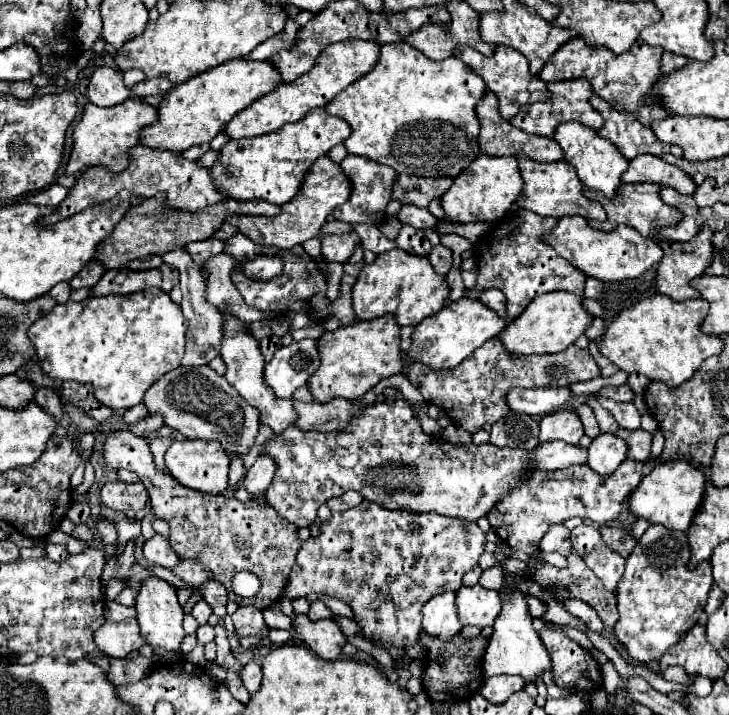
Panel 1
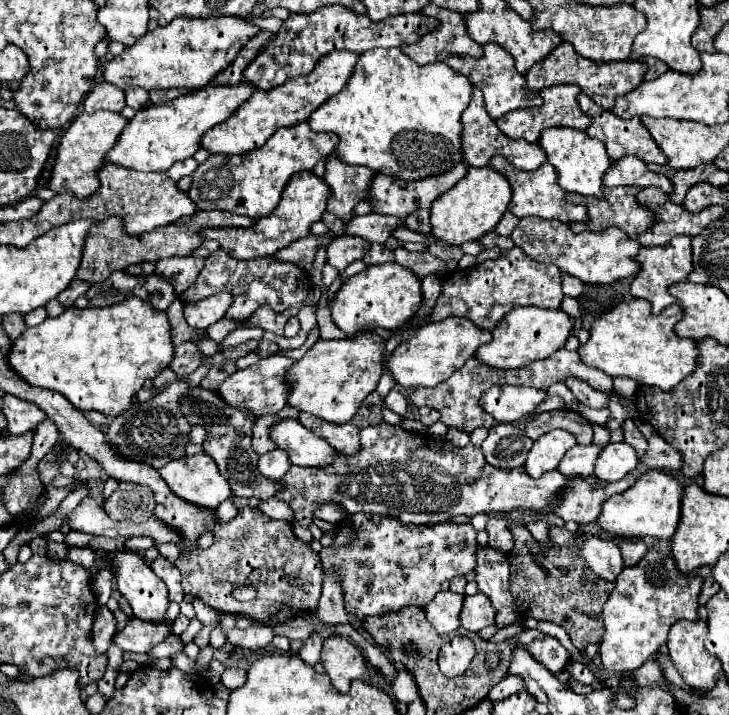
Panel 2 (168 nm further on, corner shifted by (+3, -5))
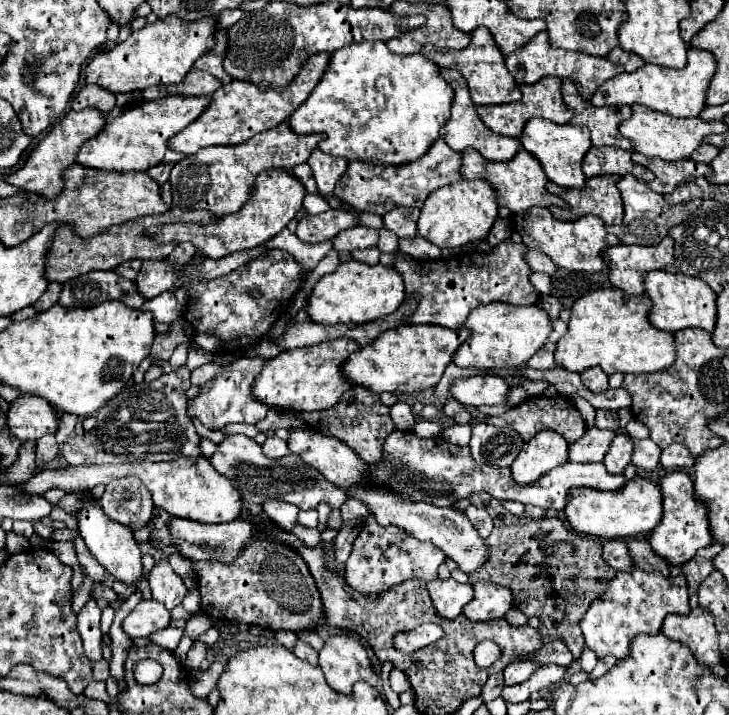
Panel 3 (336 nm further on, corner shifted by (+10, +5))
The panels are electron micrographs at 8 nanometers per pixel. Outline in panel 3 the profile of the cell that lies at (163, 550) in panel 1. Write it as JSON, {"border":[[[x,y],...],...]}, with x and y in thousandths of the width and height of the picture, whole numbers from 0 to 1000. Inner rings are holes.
{"border":[[[217,783],[203,806],[209,836],[222,842],[230,853],[250,845],[252,834],[258,831],[250,808],[236,797],[236,792],[228,783]]]}

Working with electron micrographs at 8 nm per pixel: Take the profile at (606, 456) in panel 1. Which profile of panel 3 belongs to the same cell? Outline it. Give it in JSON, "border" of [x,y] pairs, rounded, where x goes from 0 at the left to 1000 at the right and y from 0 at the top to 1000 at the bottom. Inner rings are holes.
{"border":[[[850,604],[842,613],[842,618],[840,618],[840,624],[837,624],[837,629],[834,629],[831,641],[829,641],[831,657],[837,663],[853,663],[853,657],[864,649],[867,629],[870,629],[870,618],[864,615],[864,610],[859,610],[856,604]]]}

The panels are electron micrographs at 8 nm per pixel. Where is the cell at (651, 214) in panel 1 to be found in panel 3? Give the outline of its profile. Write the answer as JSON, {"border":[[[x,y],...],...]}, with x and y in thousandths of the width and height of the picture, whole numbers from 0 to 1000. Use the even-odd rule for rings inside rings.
{"border":[[[845,246],[807,249],[798,266],[768,263],[760,255],[752,255],[749,266],[754,271],[765,271],[779,285],[779,291],[774,294],[763,288],[752,291],[757,302],[765,308],[787,308],[804,299],[815,299],[826,305],[829,313],[853,313],[856,288],[853,288],[850,269],[845,263]]]}

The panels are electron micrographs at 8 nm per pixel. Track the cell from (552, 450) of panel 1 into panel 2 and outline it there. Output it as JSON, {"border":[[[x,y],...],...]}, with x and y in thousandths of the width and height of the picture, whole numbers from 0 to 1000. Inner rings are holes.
{"border":[[[786,624],[764,652],[767,660],[775,660],[775,666],[808,666],[813,663],[813,646],[822,638],[824,627],[822,624]]]}

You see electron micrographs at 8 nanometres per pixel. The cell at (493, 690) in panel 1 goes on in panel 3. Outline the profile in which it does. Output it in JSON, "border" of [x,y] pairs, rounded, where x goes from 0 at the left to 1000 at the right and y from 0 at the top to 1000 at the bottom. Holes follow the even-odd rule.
{"border":[[[708,923],[708,926],[702,926],[702,929],[697,929],[697,931],[691,934],[691,954],[700,957],[700,959],[702,959],[702,957],[713,957],[713,954],[719,954],[735,934],[738,934],[735,926]]]}

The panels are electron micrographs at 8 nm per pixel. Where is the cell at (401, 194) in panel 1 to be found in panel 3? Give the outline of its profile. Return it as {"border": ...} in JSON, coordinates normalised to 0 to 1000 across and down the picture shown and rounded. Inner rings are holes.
{"border":[[[606,193],[590,210],[557,232],[521,232],[521,229],[505,229],[505,227],[477,227],[477,238],[464,252],[458,263],[458,274],[469,283],[486,288],[488,294],[508,297],[527,302],[540,288],[557,288],[557,291],[579,291],[582,280],[601,263],[628,255],[631,252],[631,215],[617,210]]]}

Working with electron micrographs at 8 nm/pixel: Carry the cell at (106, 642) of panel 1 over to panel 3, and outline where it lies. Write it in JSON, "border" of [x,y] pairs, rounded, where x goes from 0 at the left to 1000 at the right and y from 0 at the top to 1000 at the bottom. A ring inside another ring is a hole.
{"border":[[[195,839],[167,870],[178,892],[203,892],[209,884],[233,873],[233,856],[217,839]]]}

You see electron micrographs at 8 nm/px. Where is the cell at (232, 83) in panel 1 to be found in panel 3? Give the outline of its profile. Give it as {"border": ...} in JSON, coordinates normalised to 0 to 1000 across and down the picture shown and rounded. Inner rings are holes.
{"border":[[[228,134],[176,148],[159,165],[145,171],[143,182],[123,193],[123,199],[112,201],[112,210],[104,215],[104,227],[118,235],[134,235],[145,241],[200,241],[203,235],[222,227],[230,196],[263,173],[285,145],[288,137]]]}

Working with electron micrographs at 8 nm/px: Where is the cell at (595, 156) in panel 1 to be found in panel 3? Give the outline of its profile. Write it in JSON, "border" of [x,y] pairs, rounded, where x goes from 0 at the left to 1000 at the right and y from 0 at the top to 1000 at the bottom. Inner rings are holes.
{"border":[[[727,165],[711,193],[716,207],[724,210],[735,224],[743,229],[746,243],[765,260],[774,263],[801,263],[804,246],[798,243],[798,221],[809,210],[809,182],[804,176],[785,176],[785,173],[760,173],[743,165]]]}

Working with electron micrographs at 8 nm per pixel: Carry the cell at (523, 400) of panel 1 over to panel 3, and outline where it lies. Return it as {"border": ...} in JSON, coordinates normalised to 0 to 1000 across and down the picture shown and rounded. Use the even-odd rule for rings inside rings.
{"border":[[[645,526],[623,531],[617,540],[617,554],[636,568],[656,571],[661,565],[675,568],[694,562],[697,543],[700,540],[691,534],[689,526]]]}

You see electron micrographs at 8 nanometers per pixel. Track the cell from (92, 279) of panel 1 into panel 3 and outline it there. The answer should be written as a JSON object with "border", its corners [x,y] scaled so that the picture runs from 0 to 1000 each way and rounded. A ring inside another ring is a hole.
{"border":[[[69,394],[66,403],[63,403],[63,411],[58,411],[58,417],[52,417],[52,422],[47,422],[49,436],[60,436],[60,434],[71,431],[71,428],[80,422],[82,406],[85,406],[85,397],[80,397],[80,394]]]}

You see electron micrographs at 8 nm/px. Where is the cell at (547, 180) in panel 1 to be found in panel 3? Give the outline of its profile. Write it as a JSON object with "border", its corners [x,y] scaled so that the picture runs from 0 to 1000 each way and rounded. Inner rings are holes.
{"border":[[[650,207],[636,210],[634,213],[634,232],[631,232],[631,243],[636,252],[653,252],[661,249],[667,255],[672,255],[672,260],[680,266],[680,283],[683,288],[694,288],[700,297],[713,297],[713,294],[724,294],[730,288],[765,288],[765,291],[776,291],[779,285],[749,269],[749,243],[741,232],[741,227],[722,210],[711,210],[708,218],[702,224],[694,227],[672,227],[667,221],[661,221]]]}

